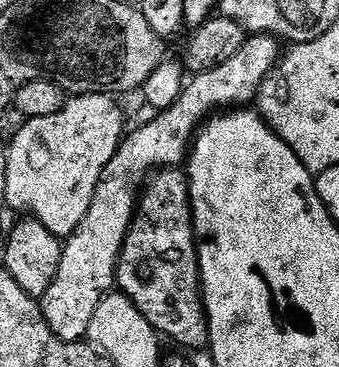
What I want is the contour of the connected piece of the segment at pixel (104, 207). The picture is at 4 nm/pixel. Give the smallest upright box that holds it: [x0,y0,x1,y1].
[39,33,283,341]

